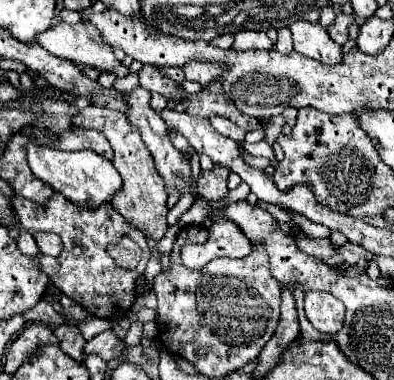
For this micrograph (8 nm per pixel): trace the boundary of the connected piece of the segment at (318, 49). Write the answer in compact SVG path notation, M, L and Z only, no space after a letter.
M297 21L289 25L293 33L293 45L299 55L315 59L323 65L339 65L343 61L341 47L327 35L319 23Z

